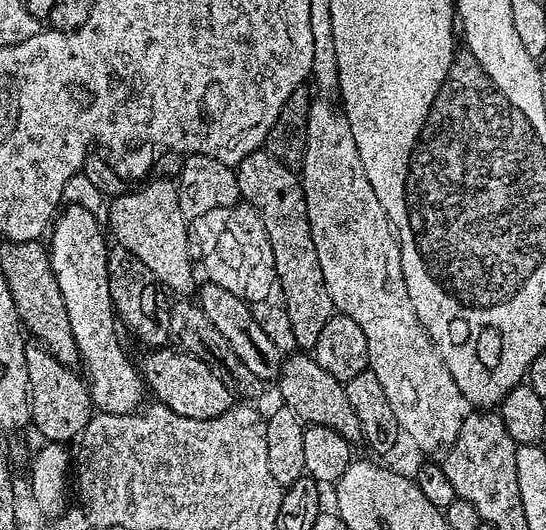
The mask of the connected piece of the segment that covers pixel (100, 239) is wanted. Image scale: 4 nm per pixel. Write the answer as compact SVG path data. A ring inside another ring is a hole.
M78 201L70 204L71 207L63 206L57 212L49 228L48 250L54 276L60 285L60 297L64 297L68 309L68 325L72 325L72 337L76 337L78 357L81 366L86 366L84 378L90 389L90 400L101 413L132 413L143 406L144 382L139 368L135 364L133 367L122 352L122 343L114 332L116 312L110 300L107 236L103 224L102 227L98 224L97 214L82 208Z

